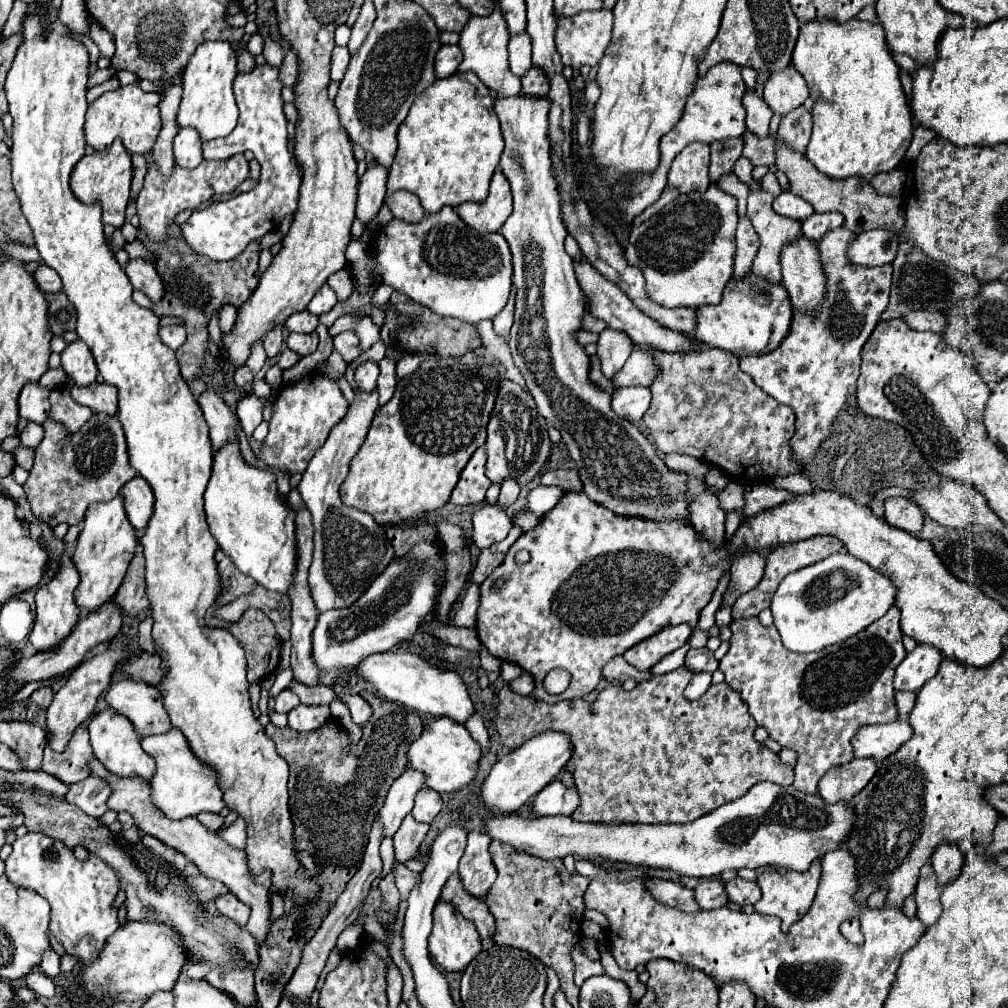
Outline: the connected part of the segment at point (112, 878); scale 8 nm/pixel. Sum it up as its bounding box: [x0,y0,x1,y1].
[5,833,119,971]

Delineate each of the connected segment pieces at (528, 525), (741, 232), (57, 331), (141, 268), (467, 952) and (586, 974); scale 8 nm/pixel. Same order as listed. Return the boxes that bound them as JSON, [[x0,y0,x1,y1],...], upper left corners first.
[[516,513,540,531],[733,217,759,279],[45,293,75,335],[123,259,163,301],[429,899,481,971],[577,959,603,987]]

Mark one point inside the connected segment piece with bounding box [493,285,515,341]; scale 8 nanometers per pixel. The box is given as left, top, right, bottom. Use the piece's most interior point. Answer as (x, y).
(502, 323)

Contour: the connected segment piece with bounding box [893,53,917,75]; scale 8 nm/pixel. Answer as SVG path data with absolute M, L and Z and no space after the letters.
M893 53L893 59L895 59L897 65L899 65L903 71L907 71L909 75L917 71L917 63L915 63L909 55L897 55L897 53Z

